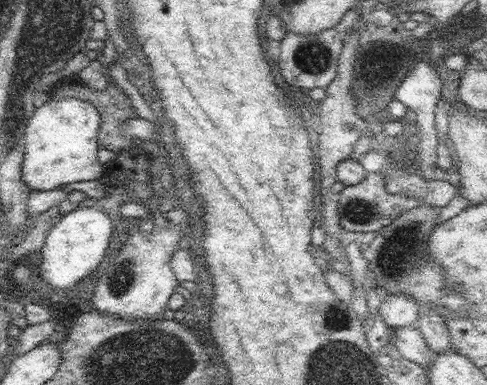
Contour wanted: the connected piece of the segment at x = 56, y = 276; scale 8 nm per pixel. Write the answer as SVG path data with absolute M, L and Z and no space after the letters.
M79 206L61 217L48 232L46 242L40 249L43 252L41 273L45 282L55 288L74 289L101 264L111 241L112 227L111 217L96 206Z

